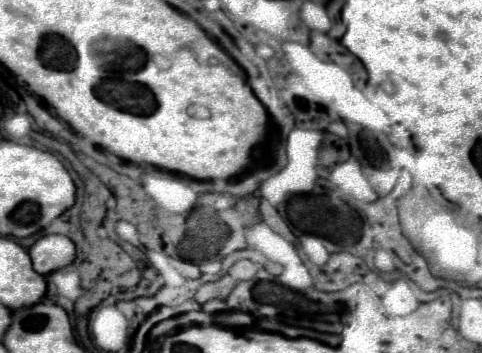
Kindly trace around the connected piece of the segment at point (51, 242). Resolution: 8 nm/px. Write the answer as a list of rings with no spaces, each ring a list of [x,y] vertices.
[[[44,235],[30,247],[34,271],[48,275],[70,265],[76,257],[76,245],[66,235]]]

